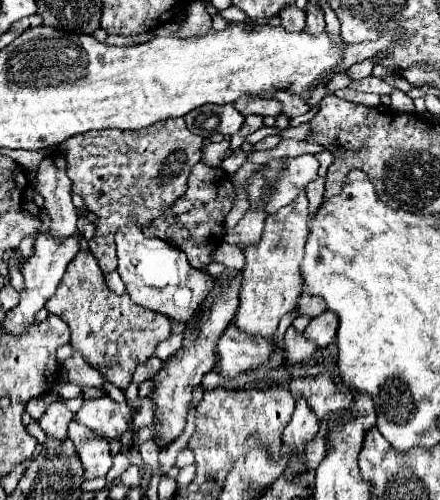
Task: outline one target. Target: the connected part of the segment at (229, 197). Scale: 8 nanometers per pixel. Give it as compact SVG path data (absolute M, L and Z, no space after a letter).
M198 162L188 178L188 190L182 200L178 200L162 218L152 222L144 230L144 236L160 238L188 254L188 262L194 268L206 268L212 262L212 252L218 248L218 240L224 236L224 218L232 210L236 200L236 186L230 174L222 168L206 166Z

